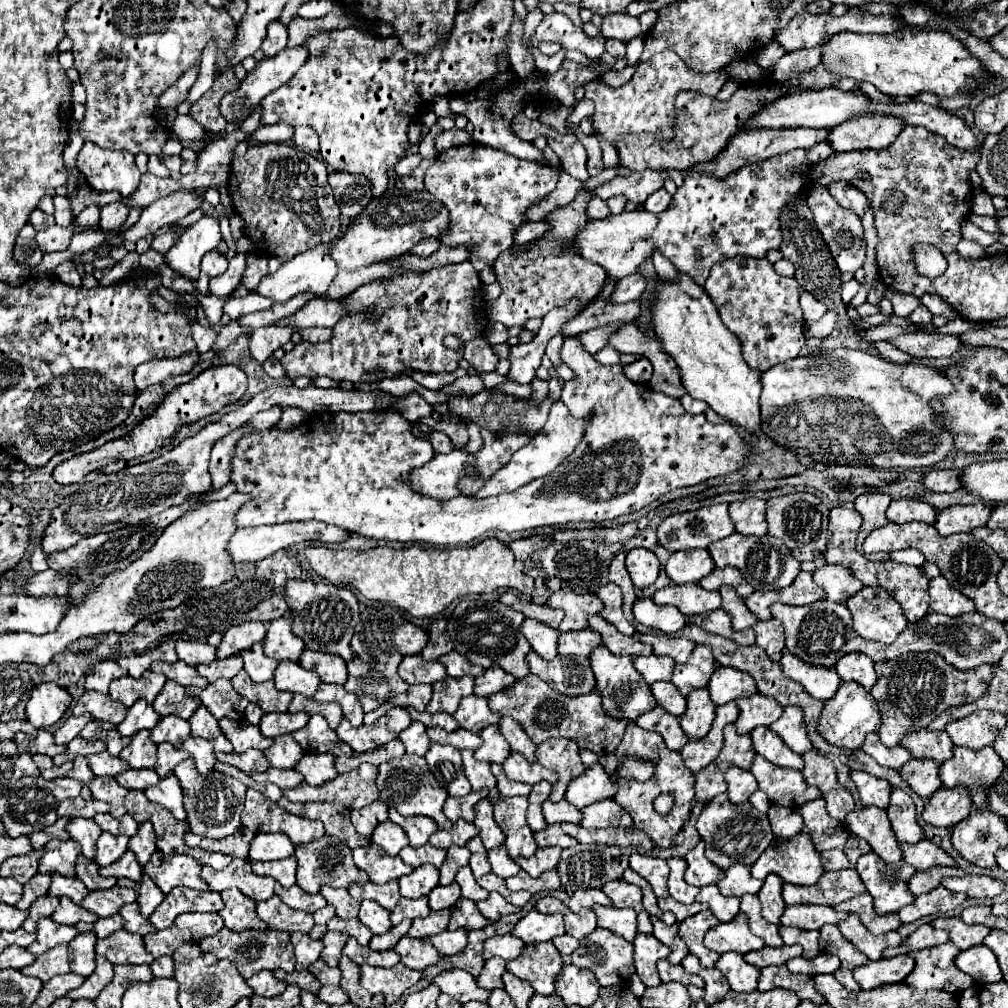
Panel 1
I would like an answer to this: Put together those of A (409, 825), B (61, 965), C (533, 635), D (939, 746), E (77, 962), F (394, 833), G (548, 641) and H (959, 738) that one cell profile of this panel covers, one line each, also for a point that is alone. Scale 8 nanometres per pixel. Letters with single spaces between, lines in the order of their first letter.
A
B
C G
D
E
F
H

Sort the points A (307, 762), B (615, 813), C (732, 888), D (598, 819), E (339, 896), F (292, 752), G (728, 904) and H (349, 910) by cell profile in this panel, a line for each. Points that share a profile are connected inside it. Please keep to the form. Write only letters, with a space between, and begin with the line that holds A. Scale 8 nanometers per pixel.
A
B D
C
E H
F
G

